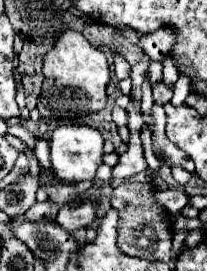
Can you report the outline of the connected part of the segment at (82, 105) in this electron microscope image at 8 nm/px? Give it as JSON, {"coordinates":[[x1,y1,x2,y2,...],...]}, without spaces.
{"coordinates":[[64,31,54,47,44,55,44,85,38,97,40,117,72,119,102,111,106,107,106,83,110,81,108,57,92,47,82,33]]}

